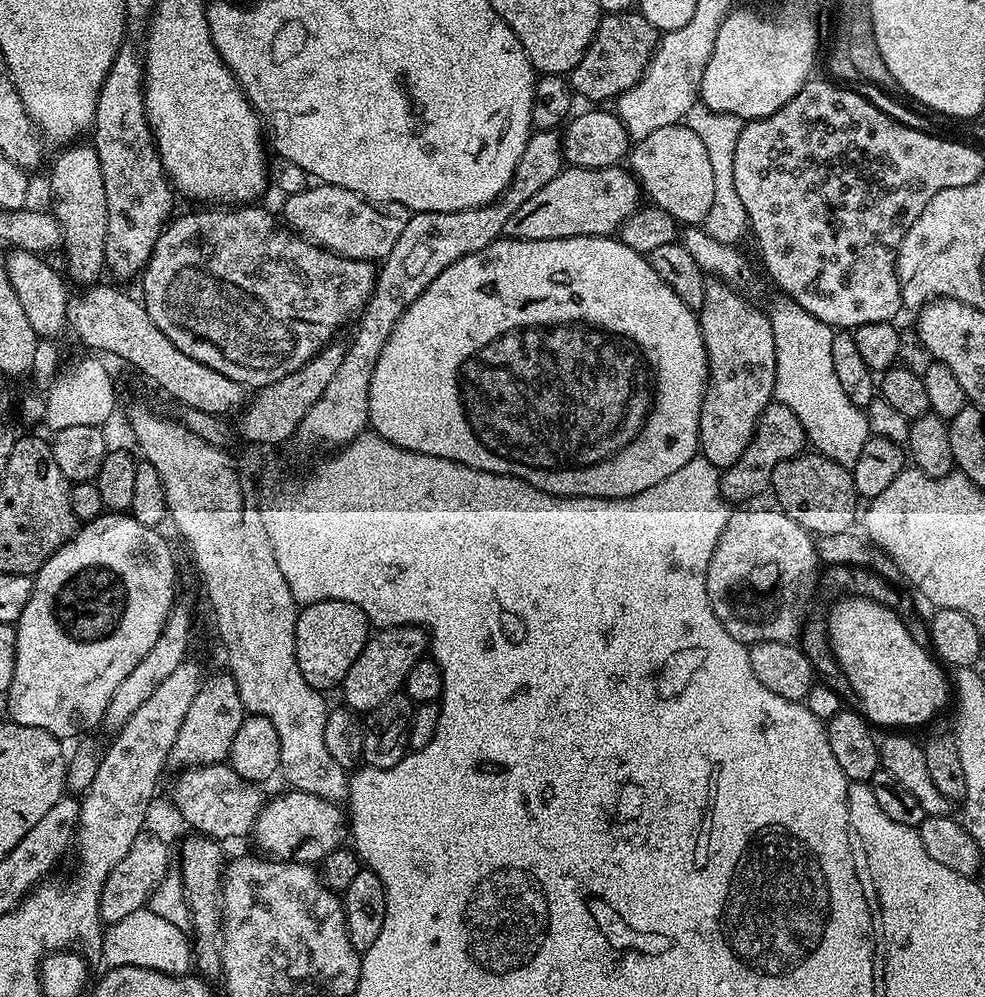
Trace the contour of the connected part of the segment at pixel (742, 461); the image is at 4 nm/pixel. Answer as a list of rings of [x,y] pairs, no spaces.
[[[779,402],[768,404],[764,413],[760,415],[760,420],[756,423],[756,433],[752,435],[752,441],[748,443],[746,450],[742,450],[742,458],[738,458],[738,462],[734,462],[734,466],[723,469],[720,477],[720,493],[729,502],[735,502],[735,500],[755,501],[752,500],[755,496],[760,496],[763,492],[767,493],[771,489],[774,466],[778,466],[778,462],[786,462],[790,458],[801,455],[807,444],[808,435],[804,433],[802,422],[798,422],[794,410],[790,410],[785,404]]]

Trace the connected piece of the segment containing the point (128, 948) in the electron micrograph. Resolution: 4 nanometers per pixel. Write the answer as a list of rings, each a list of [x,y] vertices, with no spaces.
[[[145,906],[105,929],[101,957],[107,961],[109,967],[142,966],[180,976],[187,975],[191,971],[194,964],[194,948],[187,931],[167,922]]]

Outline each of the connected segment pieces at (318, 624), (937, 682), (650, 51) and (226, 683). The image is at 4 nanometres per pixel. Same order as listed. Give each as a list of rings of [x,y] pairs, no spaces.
[[[318,600],[308,602],[296,617],[296,657],[298,670],[310,686],[321,690],[339,689],[343,685],[354,658],[362,654],[370,635],[366,614],[356,604],[345,600]]]
[[[848,596],[847,598],[843,599],[844,600],[838,601],[837,604],[833,606],[832,613],[830,613],[828,616],[828,636],[830,639],[832,639],[832,648],[830,647],[830,652],[834,659],[840,663],[841,672],[843,672],[844,677],[848,679],[850,686],[854,690],[856,700],[858,701],[859,711],[864,717],[867,718],[869,724],[873,726],[879,726],[879,724],[881,724],[882,727],[888,728],[884,730],[912,730],[908,728],[916,728],[919,726],[919,724],[930,723],[931,720],[934,719],[935,716],[947,706],[947,704],[948,707],[950,704],[950,680],[949,677],[948,680],[946,677],[944,677],[943,670],[945,671],[945,669],[941,667],[939,663],[937,663],[937,661],[934,659],[933,653],[929,651],[925,645],[924,649],[923,646],[920,645],[914,637],[912,637],[911,630],[904,625],[903,618],[899,616],[901,613],[897,611],[897,609],[887,608],[878,602],[868,600],[864,596]]]
[[[639,10],[601,15],[598,30],[586,54],[582,54],[582,62],[578,62],[570,74],[573,93],[588,100],[612,100],[623,95],[643,79],[648,63],[656,52],[657,41],[656,28],[646,22]]]
[[[231,674],[212,676],[201,683],[198,698],[194,698],[186,718],[182,718],[182,730],[174,738],[171,763],[180,764],[181,769],[199,768],[201,764],[219,764],[227,761],[230,746],[234,746],[234,734],[242,726],[246,715],[244,703],[238,694],[238,686]]]

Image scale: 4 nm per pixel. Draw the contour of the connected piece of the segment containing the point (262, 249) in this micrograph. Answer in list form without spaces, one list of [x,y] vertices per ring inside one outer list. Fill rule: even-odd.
[[[232,206],[227,210],[212,210],[216,212],[188,212],[171,221],[160,233],[158,242],[154,246],[152,256],[145,266],[142,279],[144,279],[144,296],[142,303],[150,314],[154,326],[182,350],[182,354],[190,354],[198,362],[210,366],[210,370],[218,370],[218,374],[226,374],[234,382],[243,384],[252,390],[259,390],[278,382],[278,378],[286,378],[286,374],[294,374],[310,358],[318,355],[333,339],[332,336],[348,319],[359,317],[364,311],[364,304],[372,297],[372,291],[376,285],[377,265],[371,260],[355,260],[345,256],[337,256],[334,252],[328,252],[318,244],[297,234],[293,229],[285,226],[279,219],[276,220],[264,208],[260,206]]]

